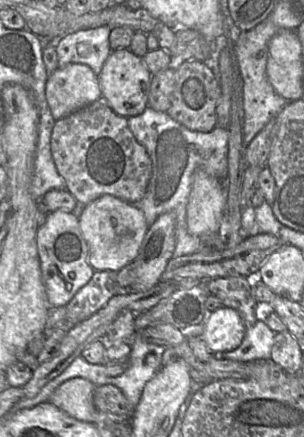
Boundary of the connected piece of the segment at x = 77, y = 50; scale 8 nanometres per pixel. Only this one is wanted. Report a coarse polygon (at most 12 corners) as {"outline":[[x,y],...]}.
{"outline":[[111,27],[79,30],[57,40],[59,68],[89,66],[98,76],[112,52]]}

